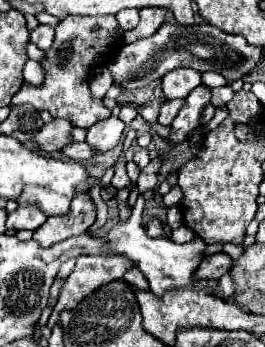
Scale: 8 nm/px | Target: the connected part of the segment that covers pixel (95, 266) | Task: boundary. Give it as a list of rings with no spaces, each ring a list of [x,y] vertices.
[[[112,251],[98,253],[98,255],[80,255],[76,259],[74,271],[68,275],[62,287],[58,303],[48,319],[48,327],[52,329],[58,323],[58,315],[62,309],[72,309],[72,305],[78,305],[82,297],[86,297],[100,285],[106,285],[108,281],[114,281],[114,279],[122,279],[122,275],[132,267],[134,267],[134,261]]]

